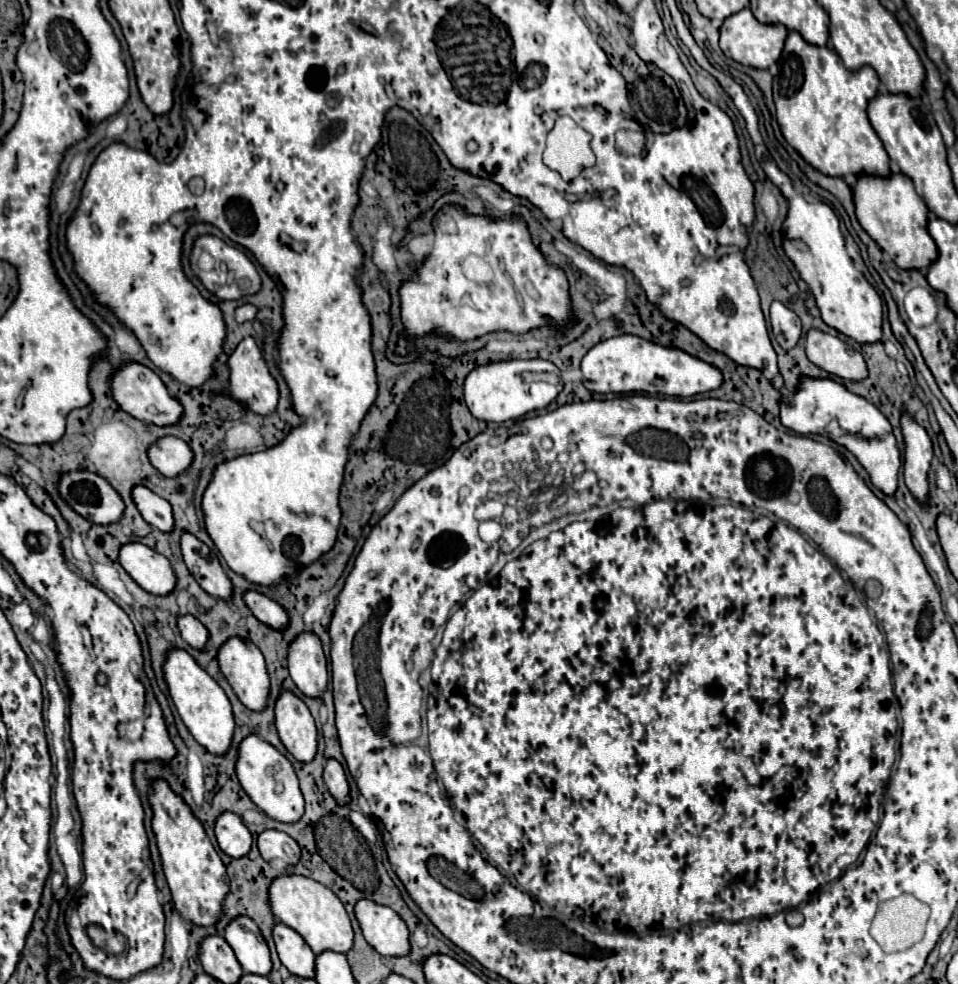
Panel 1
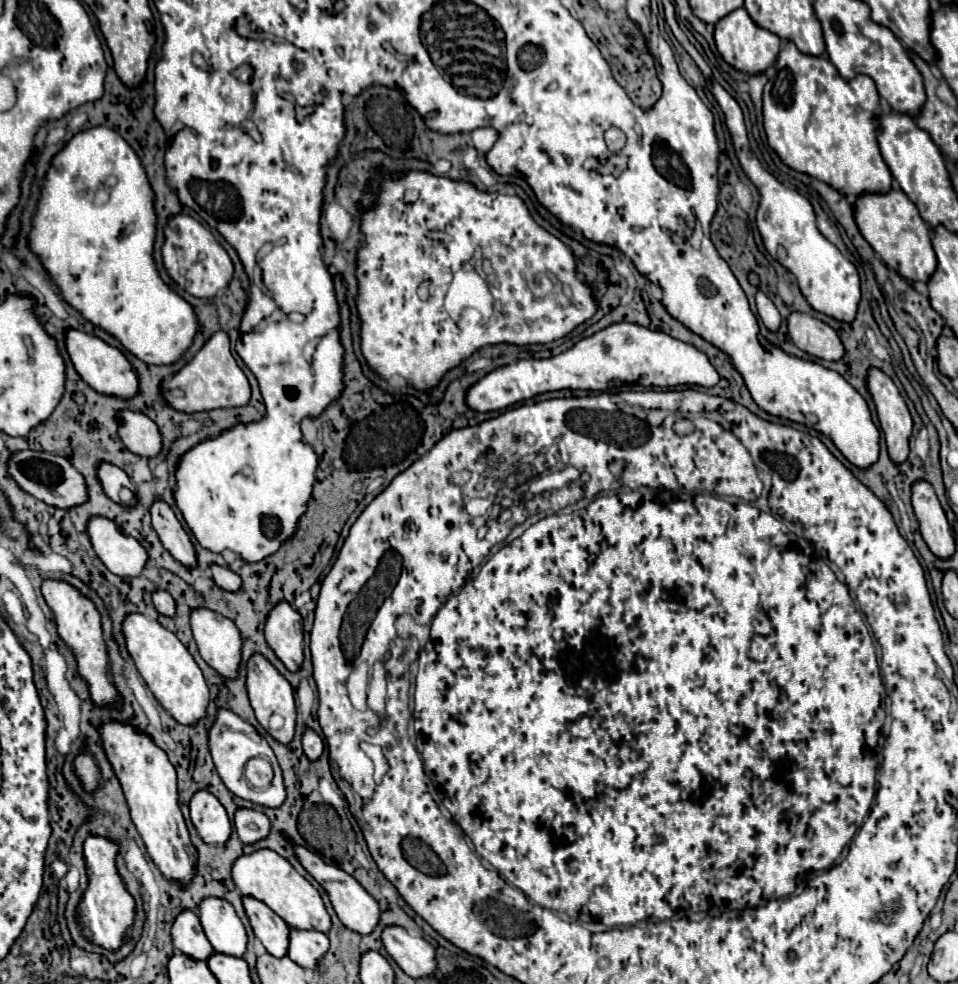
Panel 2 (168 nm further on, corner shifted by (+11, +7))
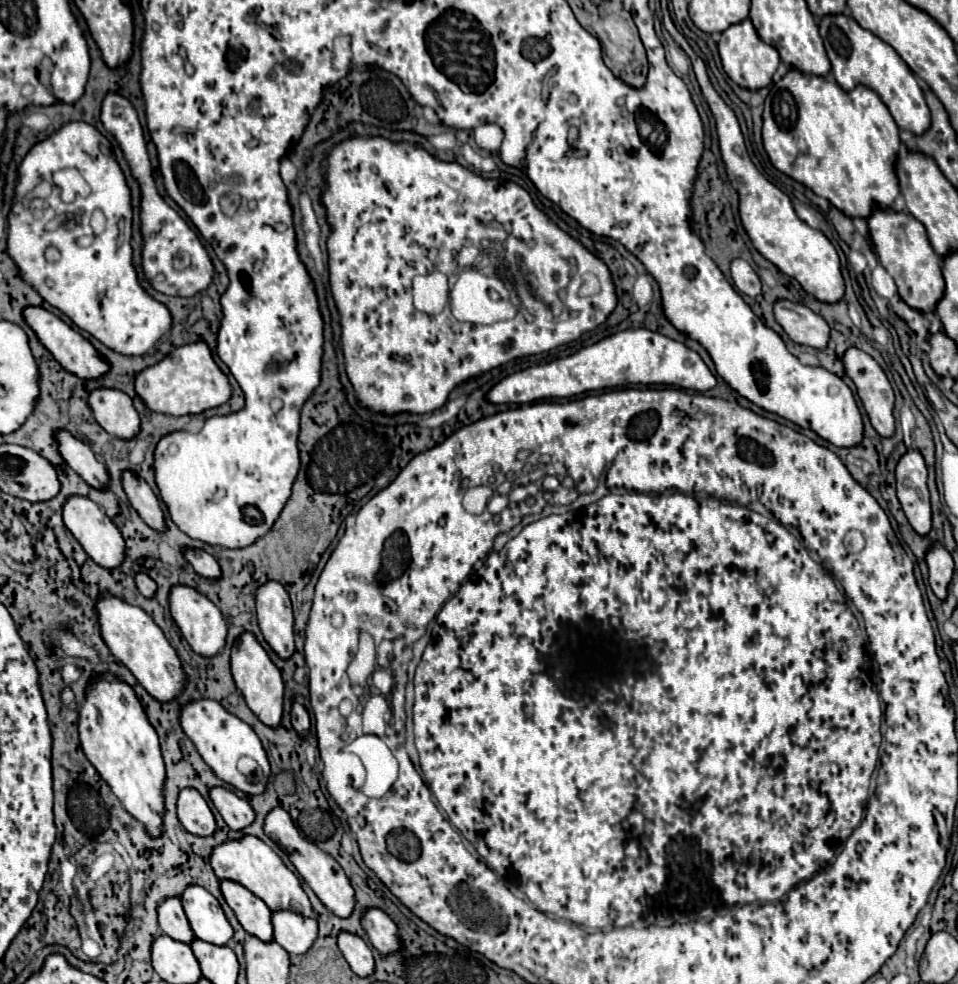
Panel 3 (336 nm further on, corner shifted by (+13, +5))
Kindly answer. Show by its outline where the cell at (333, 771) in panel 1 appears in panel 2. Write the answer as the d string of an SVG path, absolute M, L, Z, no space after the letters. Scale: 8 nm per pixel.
M306 730L302 746L304 746L304 752L306 752L306 756L308 756L310 762L316 762L322 756L322 752L324 752L322 738L316 732L312 732L312 730Z

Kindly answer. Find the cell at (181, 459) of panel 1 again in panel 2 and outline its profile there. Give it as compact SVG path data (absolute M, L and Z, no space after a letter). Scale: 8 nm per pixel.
M120 412L120 438L124 446L140 458L156 458L162 452L162 434L142 412Z

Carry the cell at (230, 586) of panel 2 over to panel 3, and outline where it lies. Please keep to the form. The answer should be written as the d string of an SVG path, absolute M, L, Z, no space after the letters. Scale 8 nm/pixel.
M186 548L184 558L200 576L212 578L212 580L220 576L220 566L218 566L218 562L212 554L208 554L204 550L198 550L198 548Z

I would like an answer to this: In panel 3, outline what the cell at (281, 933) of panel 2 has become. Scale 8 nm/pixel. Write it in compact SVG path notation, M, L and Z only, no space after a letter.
M222 880L220 890L226 904L232 908L238 922L248 934L262 938L264 942L270 942L274 938L270 926L270 908L260 898L254 898L250 890L234 880Z

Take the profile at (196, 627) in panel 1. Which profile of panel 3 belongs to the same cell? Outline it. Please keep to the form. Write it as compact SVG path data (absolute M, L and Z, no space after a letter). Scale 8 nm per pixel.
M144 572L134 574L134 582L136 582L136 586L138 586L138 590L140 590L142 596L146 596L146 598L152 598L154 596L156 584L154 584L154 580L148 574L144 574Z

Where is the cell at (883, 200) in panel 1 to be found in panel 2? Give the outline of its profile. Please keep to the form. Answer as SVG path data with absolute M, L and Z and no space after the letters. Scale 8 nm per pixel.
M892 188L886 194L864 192L854 204L854 220L860 234L876 250L890 270L896 270L906 280L928 280L932 268L936 268L936 256L932 256L930 228L920 218L916 204L900 190Z

